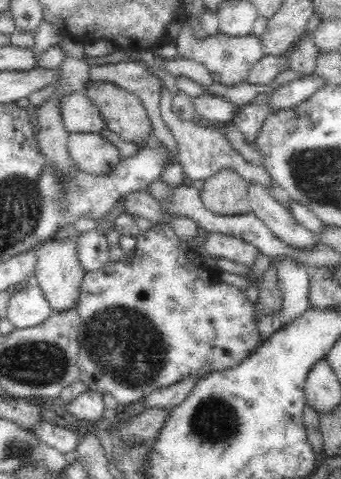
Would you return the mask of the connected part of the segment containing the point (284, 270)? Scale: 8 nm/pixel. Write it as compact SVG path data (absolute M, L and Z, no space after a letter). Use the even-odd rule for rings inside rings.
M275 256L271 261L277 270L279 289L281 289L284 304L282 311L273 319L273 328L277 330L291 325L291 321L301 317L309 309L310 275L308 266L294 261L289 256Z

